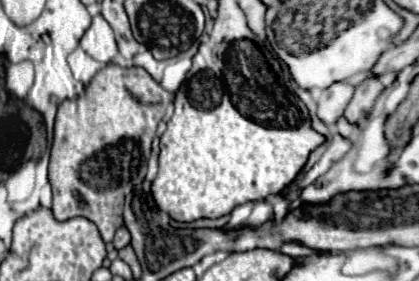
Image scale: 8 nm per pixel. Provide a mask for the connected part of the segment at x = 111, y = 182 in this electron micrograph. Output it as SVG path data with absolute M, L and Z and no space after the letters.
M102 63L102 67L96 71L90 85L86 87L86 93L76 99L74 109L70 109L68 101L59 105L48 167L48 179L54 193L52 203L54 217L58 221L84 217L98 227L98 233L106 243L112 241L116 229L122 227L124 197L128 191L132 191L132 157L140 157L140 161L145 161L143 164L146 165L158 123L162 121L167 108L173 103L173 96L164 91L160 83L156 82L145 69L107 64L109 63Z

